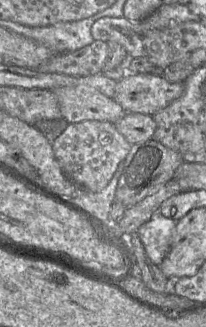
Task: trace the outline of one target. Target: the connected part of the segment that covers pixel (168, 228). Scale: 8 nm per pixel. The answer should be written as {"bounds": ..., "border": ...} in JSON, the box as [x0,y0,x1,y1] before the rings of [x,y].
{"bounds":[137,212,176,265],"border":[[[155,212],[151,219],[137,231],[138,237],[149,259],[160,265],[170,250],[176,221]]]}

